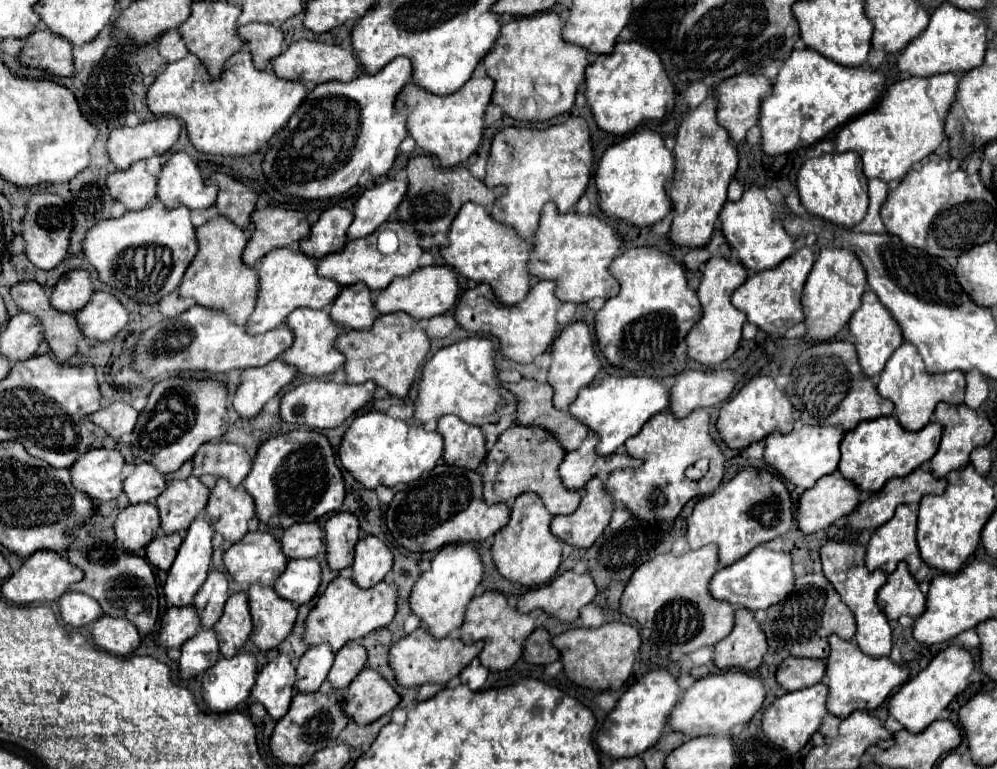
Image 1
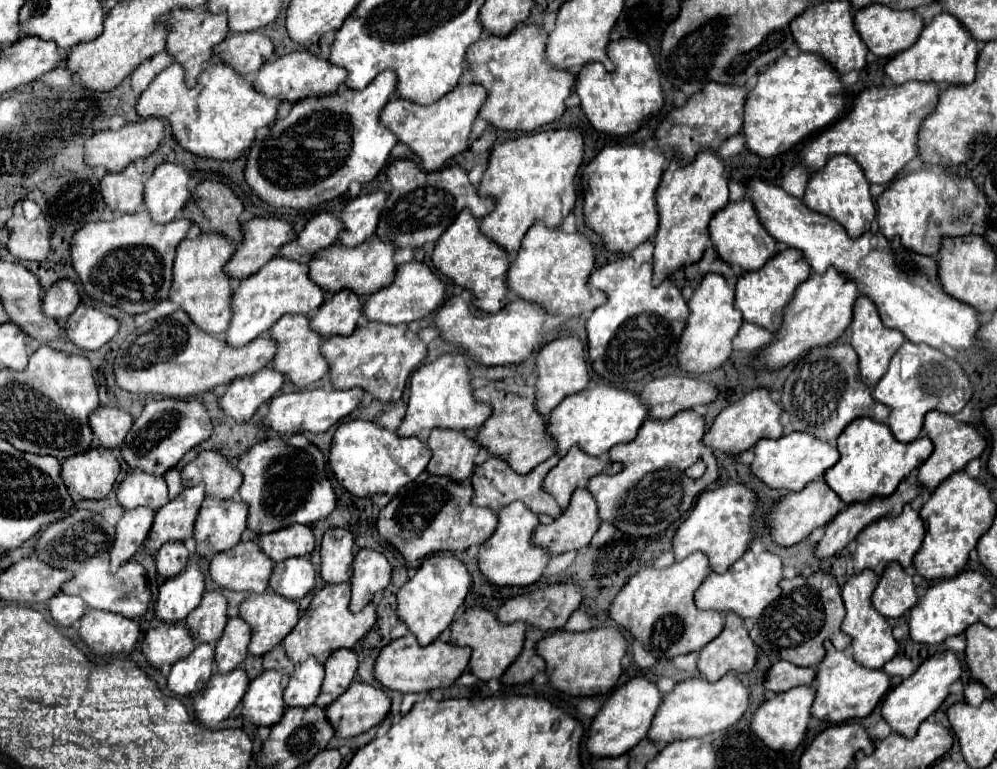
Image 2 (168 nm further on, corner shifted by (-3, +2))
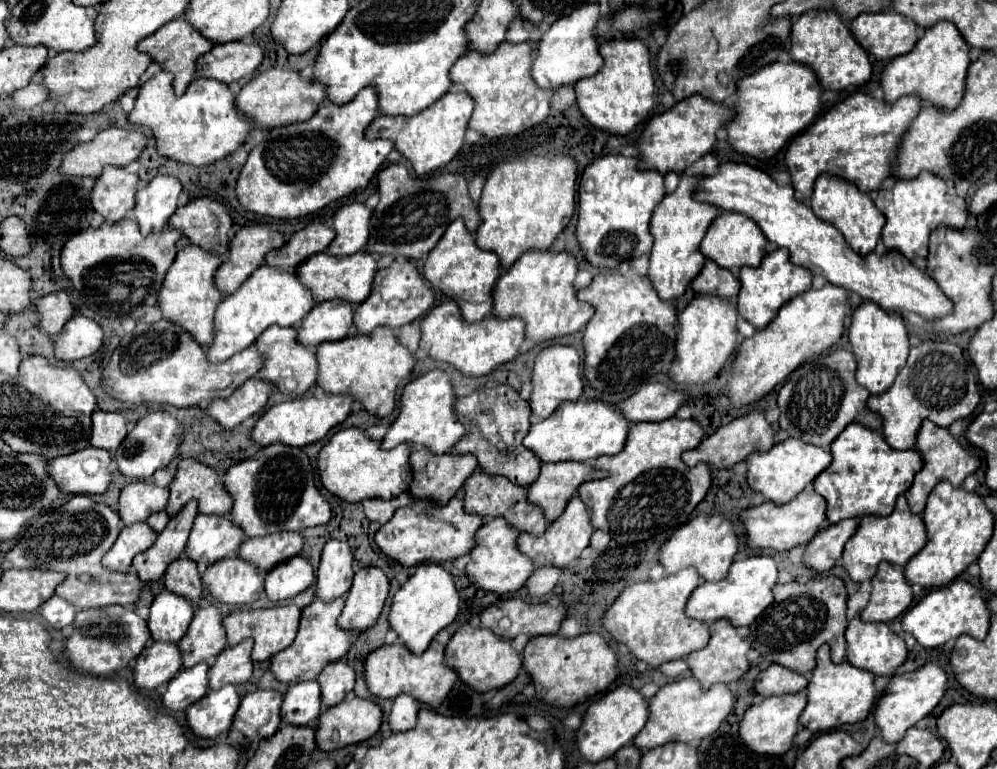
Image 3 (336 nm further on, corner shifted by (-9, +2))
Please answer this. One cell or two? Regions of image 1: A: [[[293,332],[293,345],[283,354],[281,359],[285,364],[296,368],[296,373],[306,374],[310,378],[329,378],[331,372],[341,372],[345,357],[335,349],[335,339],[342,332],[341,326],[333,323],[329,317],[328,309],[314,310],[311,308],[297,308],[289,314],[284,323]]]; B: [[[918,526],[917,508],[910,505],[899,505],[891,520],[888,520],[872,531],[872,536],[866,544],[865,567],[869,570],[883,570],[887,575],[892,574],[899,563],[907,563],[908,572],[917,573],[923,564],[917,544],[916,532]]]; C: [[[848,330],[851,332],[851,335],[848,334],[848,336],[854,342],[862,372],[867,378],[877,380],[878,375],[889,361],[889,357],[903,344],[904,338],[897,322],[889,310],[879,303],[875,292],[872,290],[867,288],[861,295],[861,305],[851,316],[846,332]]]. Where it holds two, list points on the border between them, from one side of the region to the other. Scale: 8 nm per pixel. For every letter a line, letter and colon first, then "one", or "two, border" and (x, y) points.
A: one
B: one
C: one

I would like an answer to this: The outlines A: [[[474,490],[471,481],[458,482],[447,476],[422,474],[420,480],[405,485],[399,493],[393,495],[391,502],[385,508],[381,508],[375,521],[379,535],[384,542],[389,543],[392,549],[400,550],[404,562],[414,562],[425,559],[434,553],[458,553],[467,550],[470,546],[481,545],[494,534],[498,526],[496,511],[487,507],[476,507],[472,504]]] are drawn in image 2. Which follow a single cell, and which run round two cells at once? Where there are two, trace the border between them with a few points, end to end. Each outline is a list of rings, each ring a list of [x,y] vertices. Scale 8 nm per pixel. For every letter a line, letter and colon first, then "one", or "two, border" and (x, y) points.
A: one

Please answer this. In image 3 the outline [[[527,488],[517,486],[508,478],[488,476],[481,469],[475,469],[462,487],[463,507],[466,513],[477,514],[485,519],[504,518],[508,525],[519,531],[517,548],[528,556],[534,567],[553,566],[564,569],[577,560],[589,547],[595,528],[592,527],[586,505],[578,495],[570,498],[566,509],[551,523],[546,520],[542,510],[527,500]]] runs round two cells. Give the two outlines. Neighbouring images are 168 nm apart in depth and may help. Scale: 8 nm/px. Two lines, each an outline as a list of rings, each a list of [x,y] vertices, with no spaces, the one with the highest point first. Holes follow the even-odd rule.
[[[475,469],[473,474],[464,482],[461,495],[466,513],[477,514],[485,519],[501,517],[519,533],[524,532],[531,534],[531,536],[539,536],[546,532],[551,522],[546,520],[540,508],[528,502],[527,492],[527,488],[517,486],[508,478],[488,476],[481,469]]]
[[[578,495],[570,498],[566,509],[559,518],[555,518],[548,525],[548,529],[544,534],[539,536],[531,536],[528,533],[519,533],[517,538],[517,548],[522,554],[528,556],[530,561],[534,563],[534,567],[553,566],[555,568],[564,569],[569,567],[573,561],[577,560],[584,551],[589,547],[590,538],[595,528],[592,527],[586,505],[580,500]]]

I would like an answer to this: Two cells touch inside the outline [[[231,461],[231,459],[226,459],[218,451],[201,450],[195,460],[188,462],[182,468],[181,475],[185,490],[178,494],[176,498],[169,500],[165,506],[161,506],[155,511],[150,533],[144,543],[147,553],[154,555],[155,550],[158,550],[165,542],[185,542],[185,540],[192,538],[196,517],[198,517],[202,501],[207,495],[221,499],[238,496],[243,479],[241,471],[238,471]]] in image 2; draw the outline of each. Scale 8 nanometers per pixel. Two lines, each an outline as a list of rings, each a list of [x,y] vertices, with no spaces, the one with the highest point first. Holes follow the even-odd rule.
[[[201,450],[198,457],[181,470],[183,486],[205,485],[210,497],[228,499],[238,496],[243,479],[241,471],[214,450]]]
[[[205,485],[191,486],[158,508],[144,543],[147,553],[154,555],[165,542],[185,542],[192,538],[196,517],[206,496]]]

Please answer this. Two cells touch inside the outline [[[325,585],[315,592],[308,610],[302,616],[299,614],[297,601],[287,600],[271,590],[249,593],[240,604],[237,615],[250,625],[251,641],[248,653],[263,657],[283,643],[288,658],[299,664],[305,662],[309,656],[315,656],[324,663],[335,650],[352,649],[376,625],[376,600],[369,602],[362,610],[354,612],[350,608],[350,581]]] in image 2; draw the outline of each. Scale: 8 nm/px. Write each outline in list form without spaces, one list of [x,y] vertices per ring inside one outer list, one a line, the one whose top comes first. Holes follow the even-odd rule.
[[[350,581],[325,585],[324,588],[315,592],[308,610],[298,619],[296,626],[283,641],[288,658],[297,664],[305,662],[309,656],[315,656],[321,663],[324,663],[335,650],[352,649],[376,625],[376,600],[369,602],[362,610],[354,612],[350,608]]]
[[[271,590],[249,593],[244,602],[240,604],[237,615],[250,625],[251,641],[248,645],[248,653],[263,657],[264,654],[276,648],[278,644],[283,643],[301,617],[297,604],[297,601],[287,600]]]

